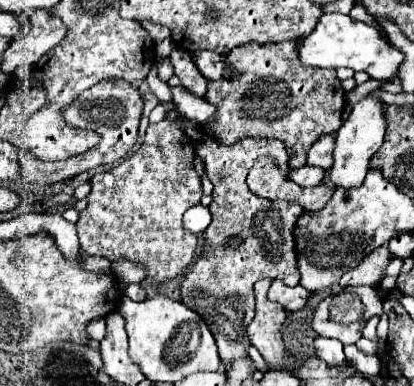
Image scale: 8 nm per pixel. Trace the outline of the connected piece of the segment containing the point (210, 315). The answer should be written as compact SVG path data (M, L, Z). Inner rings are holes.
M203 135L197 141L197 155L205 161L207 177L215 187L213 203L209 207L213 221L203 233L205 247L201 257L183 275L181 301L207 321L207 327L217 341L219 357L223 365L229 365L235 359L247 357L247 347L251 345L247 325L255 313L253 285L265 277L281 279L285 285L297 285L301 279L297 271L293 229L303 207L255 197L245 183L251 165L261 155L275 157L281 171L287 175L287 151L283 141L245 137L235 145L223 145L213 141L213 137ZM233 237L241 241L237 247L233 247Z

